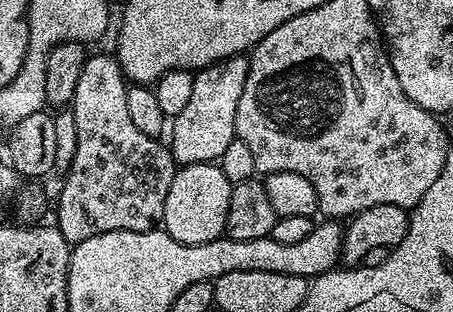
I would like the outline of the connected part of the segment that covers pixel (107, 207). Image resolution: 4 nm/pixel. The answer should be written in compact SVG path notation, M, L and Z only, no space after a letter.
M115 55L92 56L85 59L82 74L78 74L78 86L72 95L70 110L74 114L74 127L78 130L78 146L68 171L63 173L64 185L60 188L60 197L56 200L55 227L60 229L62 238L75 246L94 238L98 234L130 230L131 232L151 232L163 221L166 206L166 190L177 170L177 163L171 151L160 145L154 136L142 134L134 127L130 114L126 111L126 94L129 85L124 71Z

